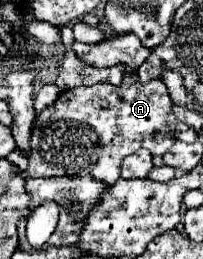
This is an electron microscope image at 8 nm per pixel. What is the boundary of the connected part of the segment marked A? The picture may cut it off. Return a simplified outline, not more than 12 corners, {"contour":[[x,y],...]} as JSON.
{"contour":[[162,80],[74,88],[36,118],[28,174],[120,178],[174,142]]}

